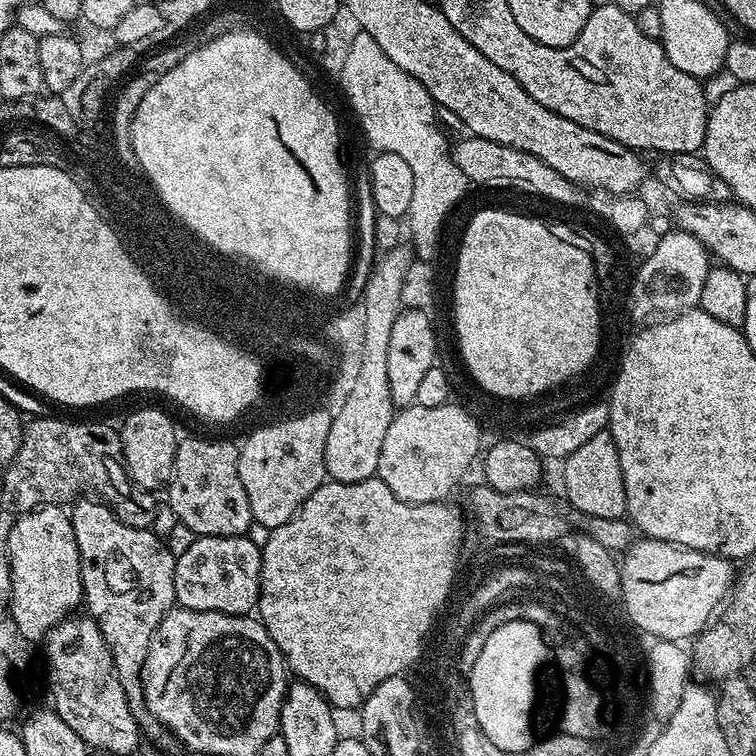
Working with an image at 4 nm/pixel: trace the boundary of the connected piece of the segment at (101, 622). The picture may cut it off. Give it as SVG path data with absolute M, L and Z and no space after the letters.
M81 498L75 501L71 505L70 515L74 526L74 538L80 551L80 581L84 587L83 603L86 605L87 615L95 619L98 630L102 630L106 638L108 649L114 658L114 666L118 670L118 682L122 682L122 690L126 694L130 710L140 723L143 735L147 739L149 736L152 740L160 740L161 746L168 748L174 744L174 737L144 707L144 682L140 678L140 672L144 669L144 659L150 650L150 638L154 630L158 630L166 613L177 607L174 594L176 557L172 556L165 541L154 531L126 526L126 522L118 519L111 507L99 499Z

